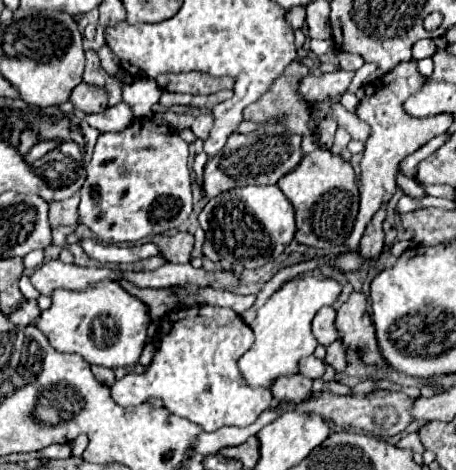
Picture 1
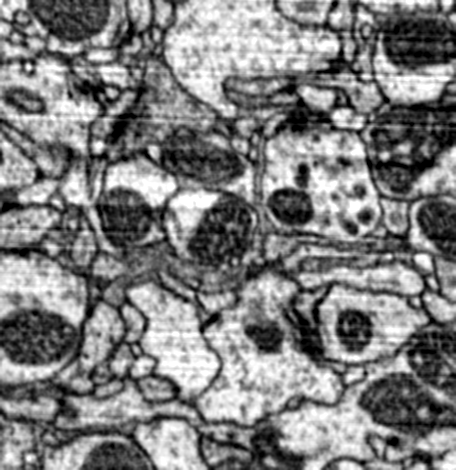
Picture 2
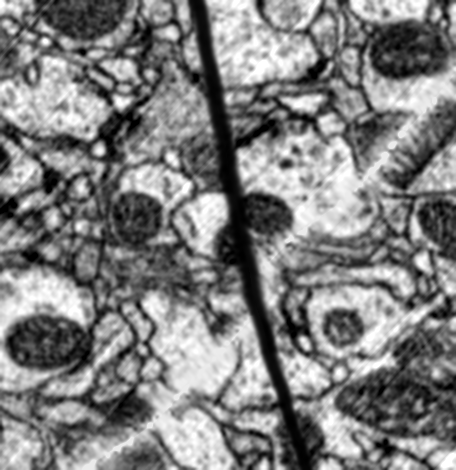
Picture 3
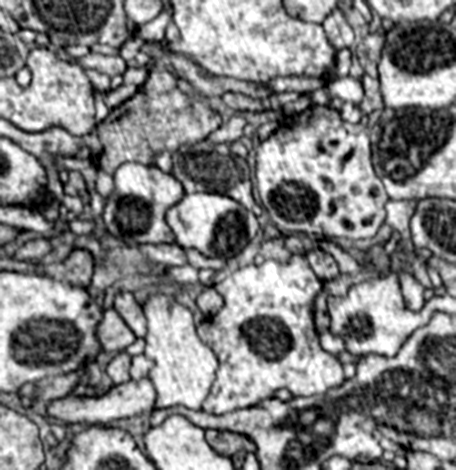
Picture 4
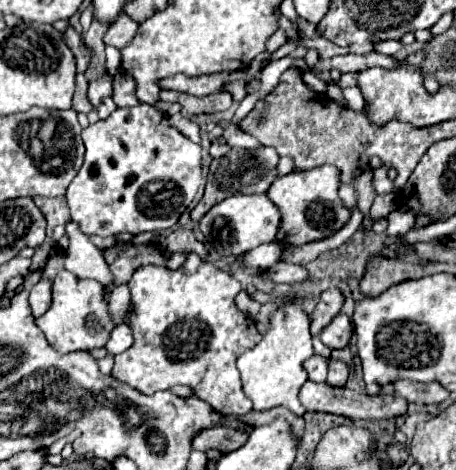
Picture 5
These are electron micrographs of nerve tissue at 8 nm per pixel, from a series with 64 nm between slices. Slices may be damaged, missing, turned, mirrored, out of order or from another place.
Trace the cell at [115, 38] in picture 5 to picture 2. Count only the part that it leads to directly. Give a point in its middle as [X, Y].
[341, 20]

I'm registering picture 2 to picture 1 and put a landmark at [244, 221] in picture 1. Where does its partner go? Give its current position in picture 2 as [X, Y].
[211, 221]

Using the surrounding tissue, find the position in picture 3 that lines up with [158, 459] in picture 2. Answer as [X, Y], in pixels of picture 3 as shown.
[179, 452]

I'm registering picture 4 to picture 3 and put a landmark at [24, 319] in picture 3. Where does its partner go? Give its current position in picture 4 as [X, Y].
[21, 316]

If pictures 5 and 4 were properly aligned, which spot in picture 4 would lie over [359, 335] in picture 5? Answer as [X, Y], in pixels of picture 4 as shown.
[96, 335]

